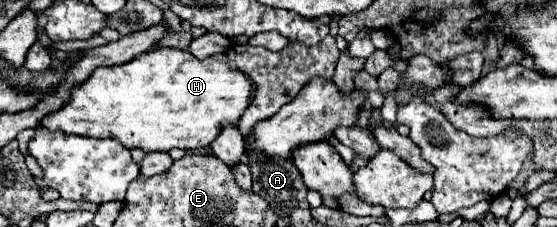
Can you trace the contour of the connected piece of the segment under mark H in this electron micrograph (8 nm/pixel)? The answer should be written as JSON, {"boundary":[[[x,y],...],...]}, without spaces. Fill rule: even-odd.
{"boundary":[[[156,47],[126,65],[96,69],[86,83],[72,89],[70,101],[58,111],[44,115],[40,125],[68,135],[110,137],[122,147],[138,147],[146,153],[176,147],[198,151],[210,147],[220,133],[222,121],[236,125],[252,97],[254,87],[250,79],[242,71],[230,69],[224,55],[200,61],[190,51]]]}

